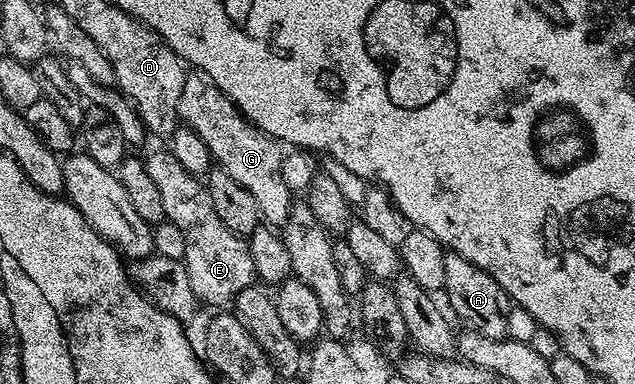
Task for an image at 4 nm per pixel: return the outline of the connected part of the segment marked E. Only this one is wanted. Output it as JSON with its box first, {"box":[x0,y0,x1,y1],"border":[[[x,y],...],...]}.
{"box":[144,149,256,308],"border":[[[169,149],[154,150],[150,155],[145,155],[144,161],[148,176],[152,176],[152,184],[156,184],[156,188],[160,192],[160,204],[164,204],[164,212],[169,225],[174,225],[182,233],[183,255],[181,254],[181,257],[186,263],[186,271],[188,272],[188,280],[192,284],[192,292],[198,298],[199,303],[206,305],[207,302],[210,306],[218,306],[214,308],[225,307],[222,306],[225,302],[226,305],[233,303],[237,294],[244,292],[244,288],[253,286],[256,282],[247,239],[241,234],[234,234],[228,228],[224,228],[220,216],[216,216],[216,208],[212,208],[210,191],[195,175],[187,172],[184,164],[180,164],[180,160],[176,160],[176,156],[171,154]]]}

